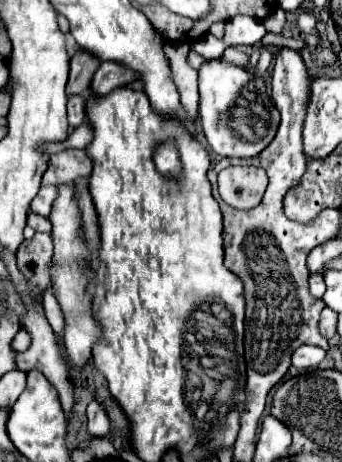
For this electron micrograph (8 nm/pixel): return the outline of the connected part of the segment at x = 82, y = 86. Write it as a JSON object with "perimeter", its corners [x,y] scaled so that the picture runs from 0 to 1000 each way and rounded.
{"perimeter":[[[228,106],[228,115],[205,128],[205,171],[193,184],[199,206],[246,206],[263,193],[263,171],[275,167],[275,154],[287,149],[287,128],[263,128],[251,110]]]}

